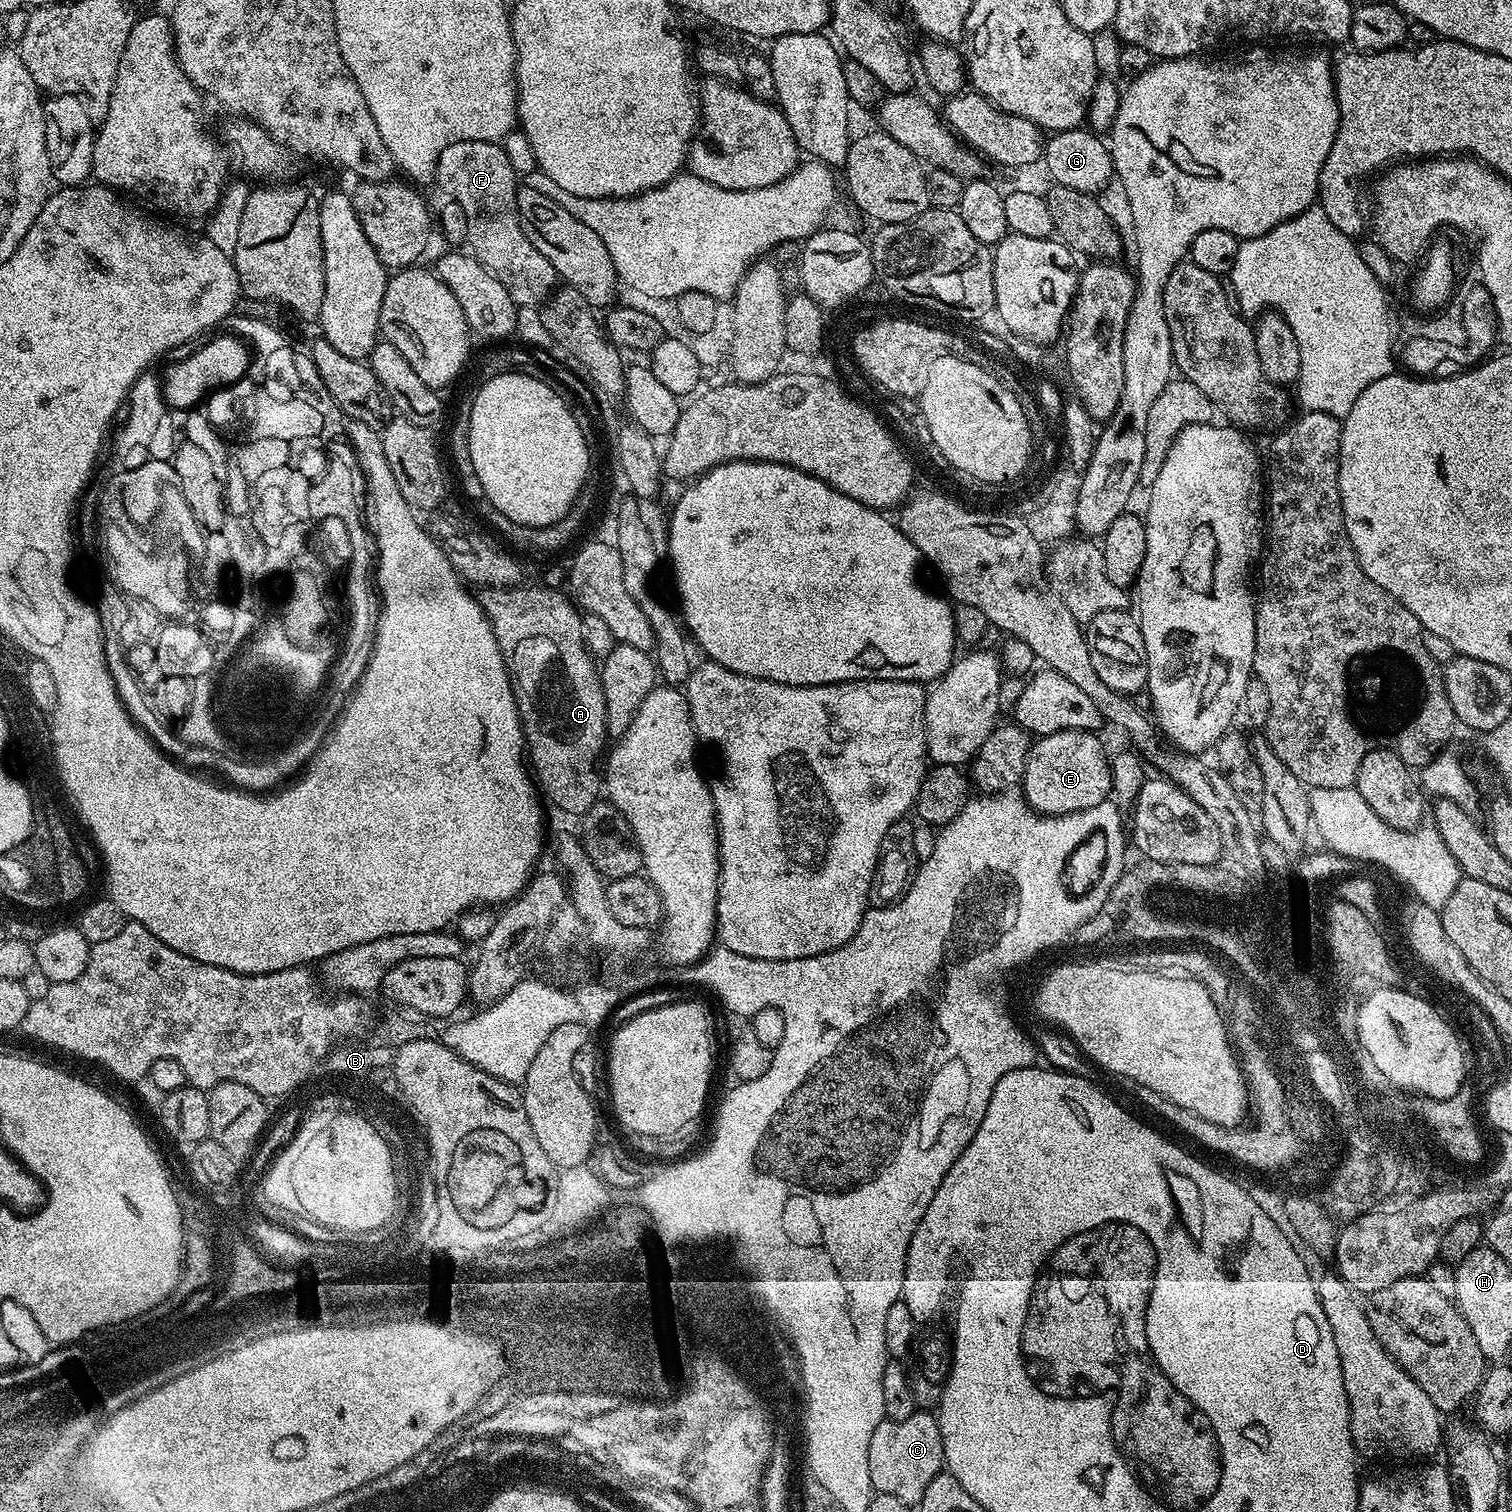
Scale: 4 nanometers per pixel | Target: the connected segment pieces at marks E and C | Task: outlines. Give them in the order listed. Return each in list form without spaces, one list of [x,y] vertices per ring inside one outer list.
[[[1062,730],[1058,734],[1041,736],[1033,743],[1028,752],[1028,761],[1024,767],[1022,795],[1033,812],[1046,816],[1061,816],[1078,810],[1090,810],[1103,800],[1112,796],[1112,766],[1109,753],[1104,753],[1096,732],[1082,730]]]
[[[917,1410],[910,1418],[902,1418],[902,1422],[885,1418],[870,1434],[868,1461],[870,1482],[876,1492],[894,1494],[902,1502],[919,1505],[930,1482],[945,1467],[939,1419],[928,1410]]]

